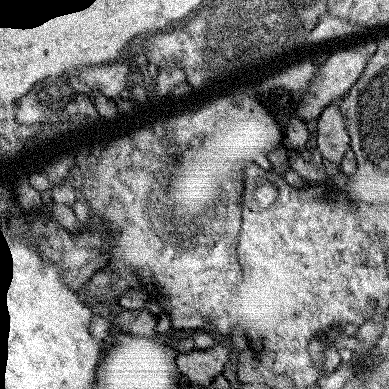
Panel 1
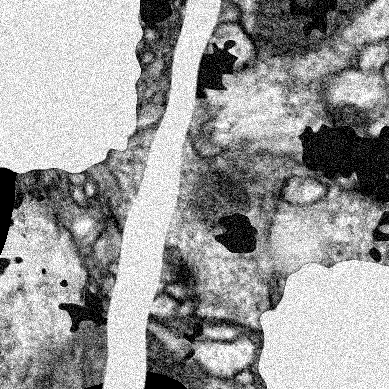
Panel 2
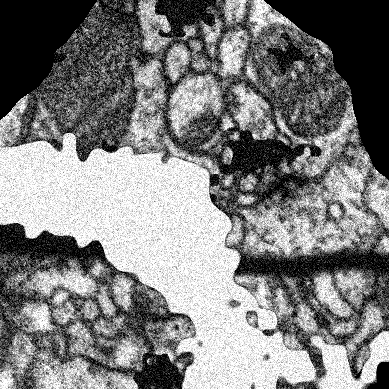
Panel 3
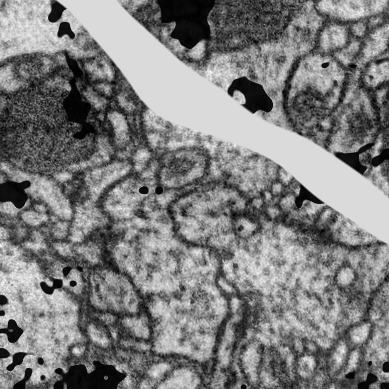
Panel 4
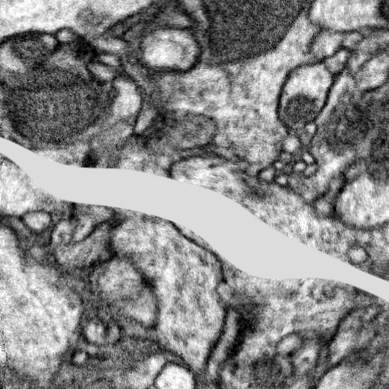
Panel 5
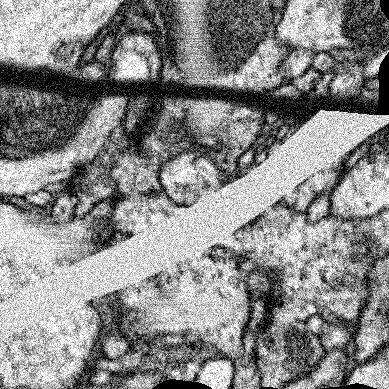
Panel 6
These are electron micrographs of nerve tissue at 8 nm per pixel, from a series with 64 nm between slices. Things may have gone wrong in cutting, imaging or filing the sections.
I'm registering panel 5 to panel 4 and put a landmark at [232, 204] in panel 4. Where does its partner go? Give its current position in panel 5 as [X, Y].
[243, 172]

